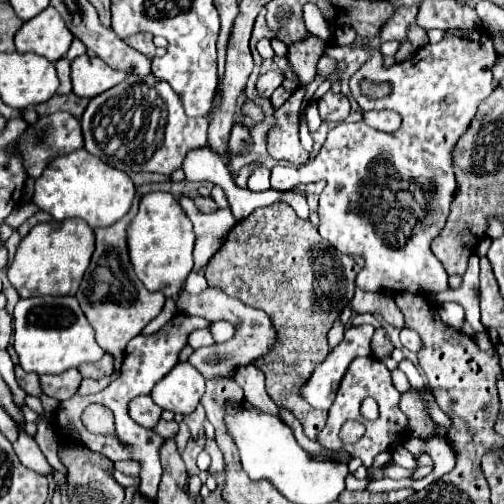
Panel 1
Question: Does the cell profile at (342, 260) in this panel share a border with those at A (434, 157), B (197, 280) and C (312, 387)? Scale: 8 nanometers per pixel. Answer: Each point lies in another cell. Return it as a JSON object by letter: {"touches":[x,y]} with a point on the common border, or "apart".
{"A":{"touches":[343,253]},"B":{"touches":[205,275]},"C":{"touches":[304,383]}}

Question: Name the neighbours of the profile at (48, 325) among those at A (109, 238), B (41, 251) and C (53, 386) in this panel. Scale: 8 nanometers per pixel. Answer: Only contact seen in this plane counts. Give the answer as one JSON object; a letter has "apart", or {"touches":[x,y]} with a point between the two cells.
{"A":{"touches":[90,324]},"B":{"touches":[48,295]},"C":{"touches":[59,372]}}

